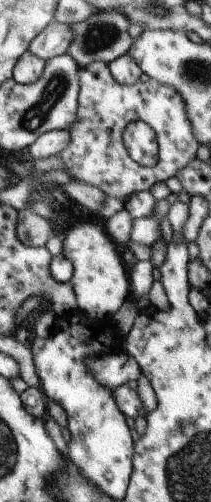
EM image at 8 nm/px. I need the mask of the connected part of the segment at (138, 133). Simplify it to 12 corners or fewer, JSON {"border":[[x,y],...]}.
{"border":[[143,120],[129,124],[124,143],[133,160],[160,160],[156,132]]}

